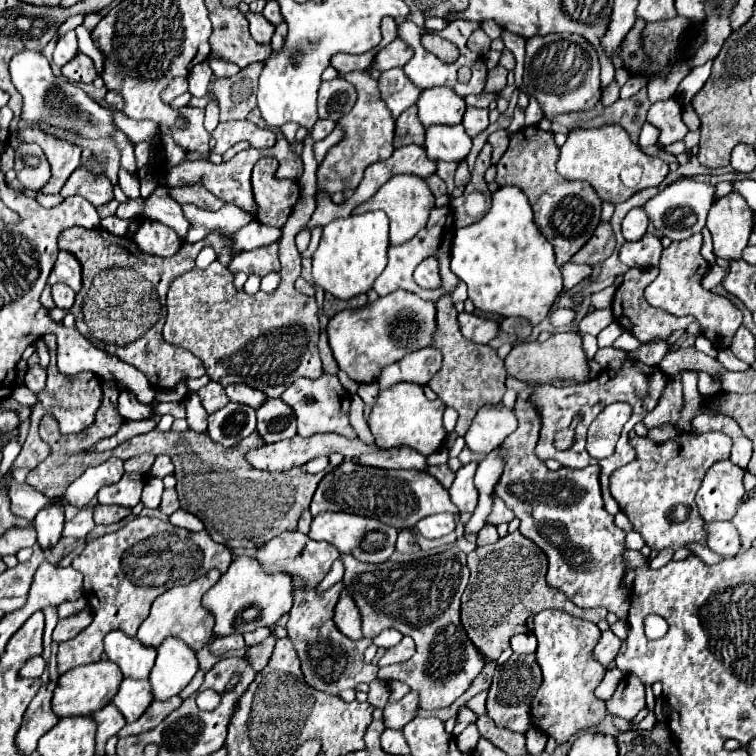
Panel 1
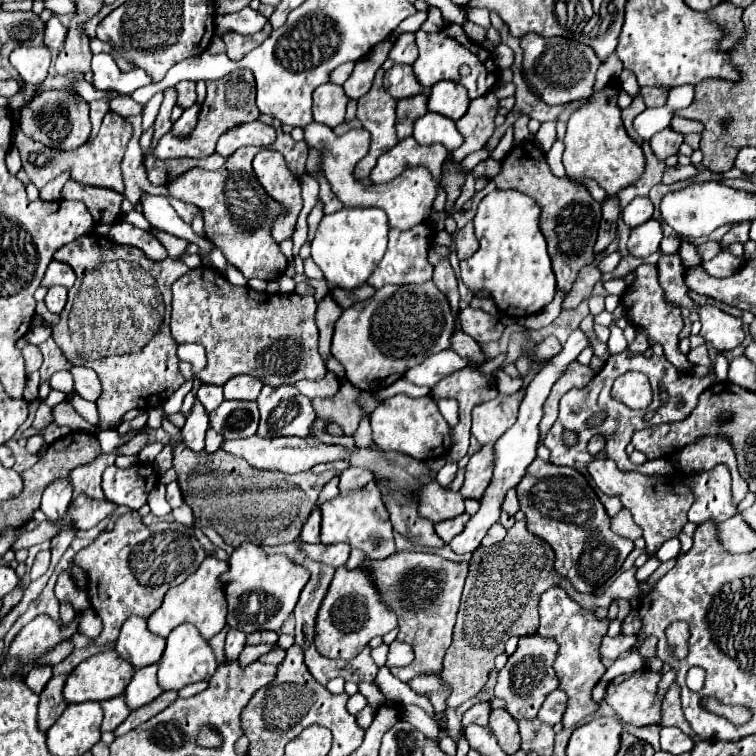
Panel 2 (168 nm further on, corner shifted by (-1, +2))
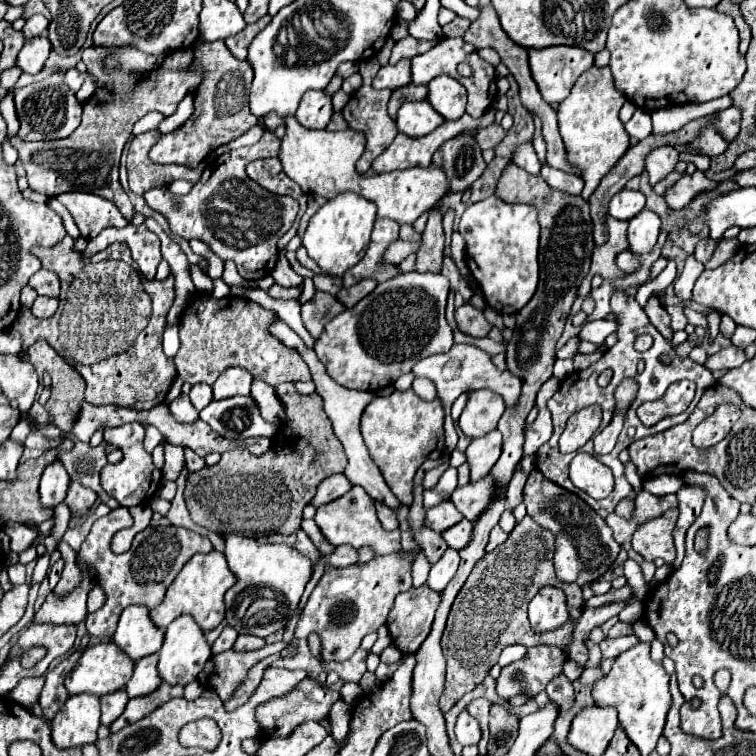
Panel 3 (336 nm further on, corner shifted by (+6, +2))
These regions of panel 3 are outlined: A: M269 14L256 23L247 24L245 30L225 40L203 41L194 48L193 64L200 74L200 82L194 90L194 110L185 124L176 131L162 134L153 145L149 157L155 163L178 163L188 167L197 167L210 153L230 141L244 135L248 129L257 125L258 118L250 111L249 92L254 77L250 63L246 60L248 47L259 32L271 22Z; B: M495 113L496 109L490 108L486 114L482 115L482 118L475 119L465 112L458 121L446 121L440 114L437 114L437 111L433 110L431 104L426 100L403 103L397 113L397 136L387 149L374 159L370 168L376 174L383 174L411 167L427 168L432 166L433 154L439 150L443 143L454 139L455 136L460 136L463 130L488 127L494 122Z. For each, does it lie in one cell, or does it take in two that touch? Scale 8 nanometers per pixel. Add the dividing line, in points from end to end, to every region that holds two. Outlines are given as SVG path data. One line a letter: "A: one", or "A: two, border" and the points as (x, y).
A: two, border (224, 40), (228, 50), (237, 59), (245, 60)
B: two, border (445, 121), (428, 134), (422, 136), (414, 137), (403, 132), (398, 133)

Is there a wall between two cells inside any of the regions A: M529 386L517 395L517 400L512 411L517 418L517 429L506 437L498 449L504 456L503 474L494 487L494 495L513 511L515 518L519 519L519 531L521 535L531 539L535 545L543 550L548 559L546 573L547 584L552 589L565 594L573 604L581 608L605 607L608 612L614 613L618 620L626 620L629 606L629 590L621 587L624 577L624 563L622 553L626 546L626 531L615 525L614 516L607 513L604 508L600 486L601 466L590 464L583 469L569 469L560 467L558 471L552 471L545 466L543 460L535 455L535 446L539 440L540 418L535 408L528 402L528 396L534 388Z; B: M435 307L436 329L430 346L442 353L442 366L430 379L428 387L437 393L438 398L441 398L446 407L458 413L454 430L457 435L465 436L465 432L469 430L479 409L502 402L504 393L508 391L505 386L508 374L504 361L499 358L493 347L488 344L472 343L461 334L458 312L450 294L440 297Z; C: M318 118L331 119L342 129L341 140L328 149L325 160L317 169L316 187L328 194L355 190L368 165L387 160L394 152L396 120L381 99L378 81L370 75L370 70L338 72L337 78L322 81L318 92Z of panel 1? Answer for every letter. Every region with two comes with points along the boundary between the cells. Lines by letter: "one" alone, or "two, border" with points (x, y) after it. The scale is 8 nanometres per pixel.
A: one
B: one
C: two, border (338, 76), (340, 75), (352, 84), (356, 90), (357, 97), (354, 105), (335, 121)

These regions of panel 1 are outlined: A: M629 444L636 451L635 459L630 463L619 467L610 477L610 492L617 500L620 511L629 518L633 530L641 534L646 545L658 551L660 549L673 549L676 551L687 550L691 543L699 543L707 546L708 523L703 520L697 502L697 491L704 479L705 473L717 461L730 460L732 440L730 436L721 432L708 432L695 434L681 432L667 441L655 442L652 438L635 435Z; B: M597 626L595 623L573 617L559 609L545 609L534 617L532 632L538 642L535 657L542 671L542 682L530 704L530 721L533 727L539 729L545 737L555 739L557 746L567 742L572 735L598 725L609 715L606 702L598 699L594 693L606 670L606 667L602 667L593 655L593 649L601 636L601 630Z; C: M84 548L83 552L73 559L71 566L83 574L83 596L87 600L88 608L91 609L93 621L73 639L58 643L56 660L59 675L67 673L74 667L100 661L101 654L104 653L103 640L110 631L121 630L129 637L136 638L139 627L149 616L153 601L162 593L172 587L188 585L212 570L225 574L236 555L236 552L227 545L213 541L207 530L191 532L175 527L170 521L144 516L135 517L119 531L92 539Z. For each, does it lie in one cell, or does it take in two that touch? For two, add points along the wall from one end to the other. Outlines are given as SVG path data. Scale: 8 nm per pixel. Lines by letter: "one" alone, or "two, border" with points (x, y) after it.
A: one
B: one
C: one

